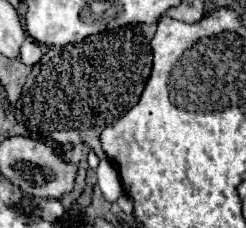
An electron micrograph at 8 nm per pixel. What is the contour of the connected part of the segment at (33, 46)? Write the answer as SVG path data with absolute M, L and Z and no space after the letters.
M28 36L20 48L20 58L26 66L34 66L42 58L42 48Z

